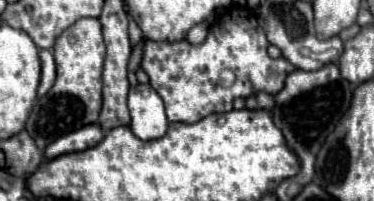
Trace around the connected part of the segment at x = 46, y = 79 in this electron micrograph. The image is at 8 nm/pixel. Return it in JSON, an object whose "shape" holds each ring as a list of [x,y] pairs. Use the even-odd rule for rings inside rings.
{"shape":[[[48,49],[40,51],[40,61],[42,61],[42,79],[40,79],[40,87],[38,87],[38,97],[44,97],[48,93],[48,89],[54,85],[56,63],[54,63],[52,51],[48,51]]]}

